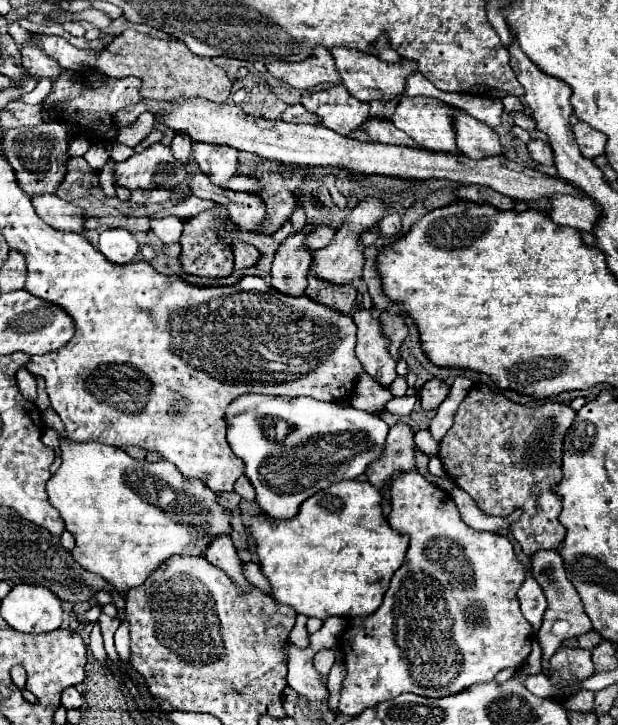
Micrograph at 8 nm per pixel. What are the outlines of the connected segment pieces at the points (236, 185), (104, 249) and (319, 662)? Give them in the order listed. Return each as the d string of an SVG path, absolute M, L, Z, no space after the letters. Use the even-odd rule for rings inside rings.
M236 176L236 178L230 178L228 180L228 186L224 188L230 188L230 190L240 190L240 192L254 192L258 190L258 180L252 178L252 176Z
M110 228L100 234L98 250L108 258L112 264L128 264L138 254L138 242L134 236L124 228Z
M320 650L316 656L314 656L314 666L316 666L316 672L320 674L320 678L324 678L324 684L328 682L328 672L332 668L332 664L336 662L336 656L332 650Z

